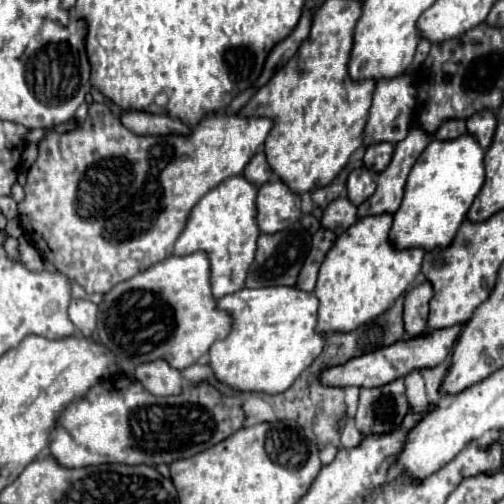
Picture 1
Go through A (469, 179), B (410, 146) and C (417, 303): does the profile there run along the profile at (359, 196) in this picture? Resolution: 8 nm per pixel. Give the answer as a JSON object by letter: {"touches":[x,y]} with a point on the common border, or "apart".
{"A":"apart","B":{"touches":[374,190]},"C":"apart"}

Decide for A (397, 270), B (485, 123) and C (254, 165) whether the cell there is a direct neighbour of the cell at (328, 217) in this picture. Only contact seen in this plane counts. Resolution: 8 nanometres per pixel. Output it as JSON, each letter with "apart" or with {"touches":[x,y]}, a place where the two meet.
{"A":{"touches":[349,227]},"B":"apart","C":"apart"}

